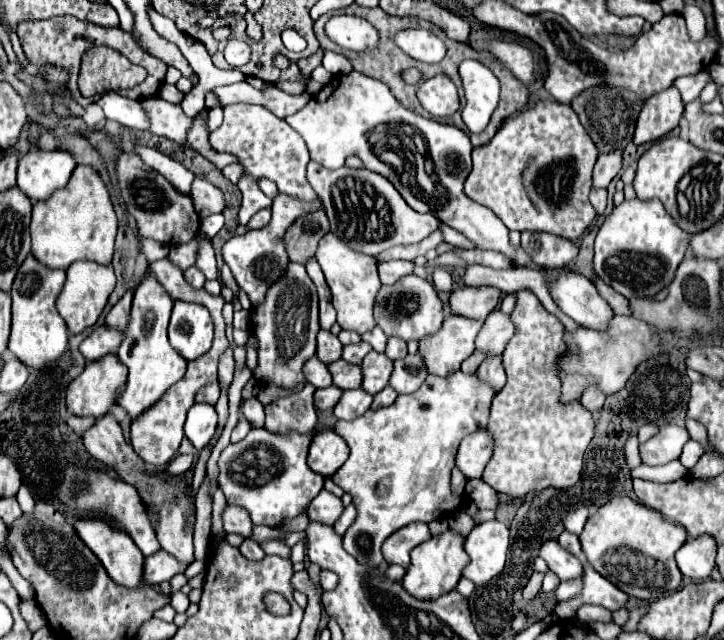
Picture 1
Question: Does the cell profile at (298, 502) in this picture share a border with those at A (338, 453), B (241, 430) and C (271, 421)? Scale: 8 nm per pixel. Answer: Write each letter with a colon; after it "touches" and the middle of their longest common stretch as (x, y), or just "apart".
A: touches (307, 457)
B: touches (242, 438)
C: touches (286, 434)

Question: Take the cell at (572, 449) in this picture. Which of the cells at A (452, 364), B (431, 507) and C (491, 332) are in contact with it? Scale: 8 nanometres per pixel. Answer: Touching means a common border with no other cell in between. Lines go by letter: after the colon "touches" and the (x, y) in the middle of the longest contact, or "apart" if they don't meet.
A: apart
B: touches (489, 409)
C: touches (511, 337)

